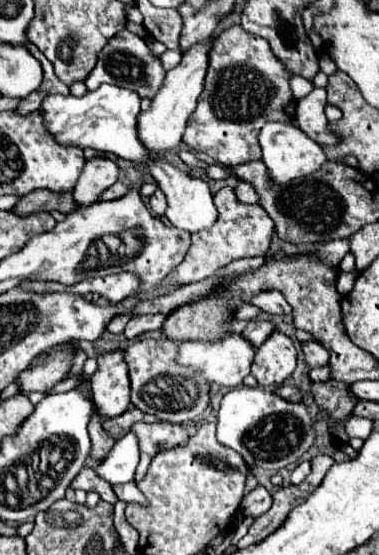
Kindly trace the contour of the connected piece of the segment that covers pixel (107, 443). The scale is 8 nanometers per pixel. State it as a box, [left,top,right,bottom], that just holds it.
[89,413,115,463]

